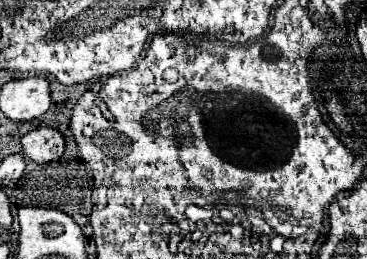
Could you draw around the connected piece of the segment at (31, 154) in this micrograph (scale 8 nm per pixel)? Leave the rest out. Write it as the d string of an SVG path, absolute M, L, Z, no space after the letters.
M34 128L22 136L22 154L38 164L58 160L64 152L64 138L54 128Z

